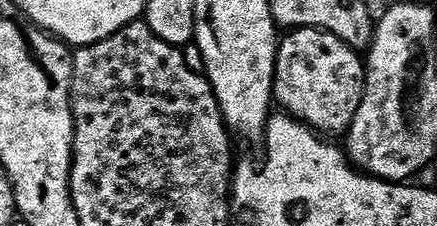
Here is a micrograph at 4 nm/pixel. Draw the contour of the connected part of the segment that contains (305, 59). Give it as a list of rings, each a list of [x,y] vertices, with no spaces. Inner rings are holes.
[[[299,27],[291,30],[290,35],[278,44],[278,60],[274,63],[274,99],[283,112],[294,116],[312,130],[326,137],[341,136],[350,130],[356,117],[356,109],[360,109],[362,94],[366,88],[366,64],[363,56],[354,51],[340,37],[327,31],[317,31],[311,27]]]

